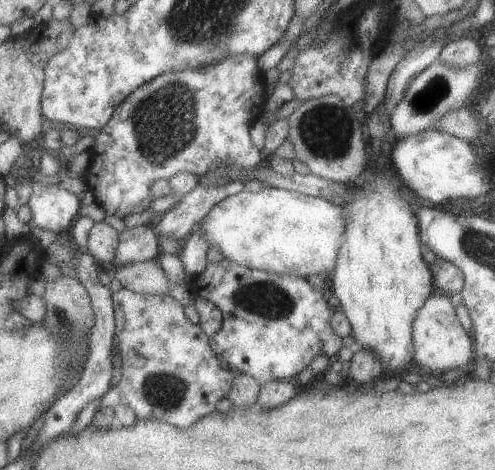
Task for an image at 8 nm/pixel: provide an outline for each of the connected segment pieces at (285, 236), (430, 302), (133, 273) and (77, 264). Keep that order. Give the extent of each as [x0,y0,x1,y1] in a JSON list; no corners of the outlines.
[[198,187,346,280],[412,292,475,372],[109,258,170,295],[35,248,114,448]]

